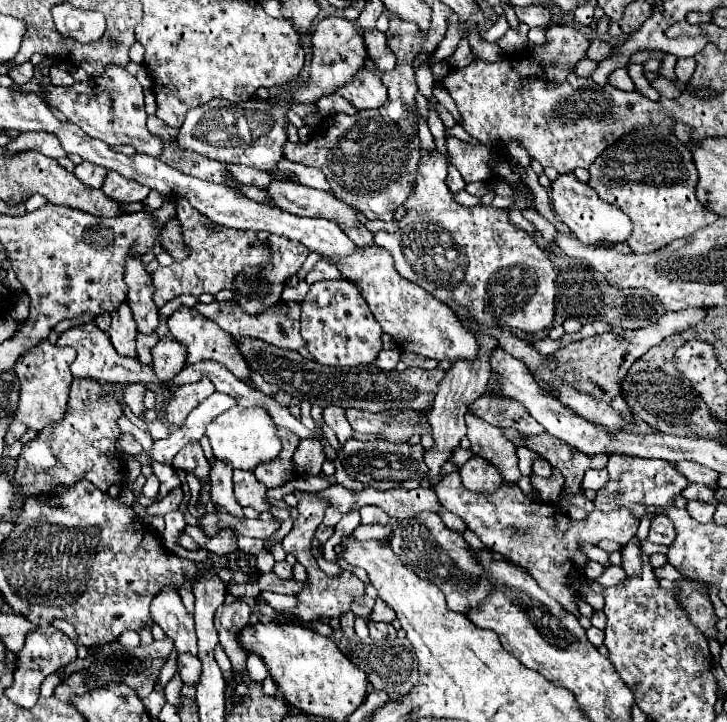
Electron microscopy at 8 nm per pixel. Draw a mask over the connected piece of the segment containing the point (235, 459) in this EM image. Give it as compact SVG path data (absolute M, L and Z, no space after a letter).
M231 407L227 413L221 413L215 421L211 421L205 429L205 435L213 447L213 457L217 461L229 463L235 469L251 471L263 461L271 461L279 455L279 437L275 437L275 423L269 413L261 407Z

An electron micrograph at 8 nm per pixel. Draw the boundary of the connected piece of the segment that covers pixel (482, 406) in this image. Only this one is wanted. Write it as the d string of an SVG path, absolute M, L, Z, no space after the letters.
M479 397L477 401L473 401L469 405L469 413L481 417L483 421L487 421L493 427L505 429L505 427L513 427L523 435L539 435L545 429L527 413L527 409L523 409L523 405L519 405L519 401L509 399L507 401L487 401L487 397Z

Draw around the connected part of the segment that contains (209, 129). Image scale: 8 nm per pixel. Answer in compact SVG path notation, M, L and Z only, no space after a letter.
M213 99L187 113L177 135L177 143L183 149L191 149L221 163L243 163L269 173L283 157L283 145L287 143L287 133L283 129L283 125L287 123L285 113L287 107L283 105L269 107L267 103L253 99L245 103L227 103L223 99Z

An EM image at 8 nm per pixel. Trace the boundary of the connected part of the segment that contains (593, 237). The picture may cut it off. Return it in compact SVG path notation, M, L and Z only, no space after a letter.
M573 173L559 175L557 181L551 183L551 207L555 215L571 229L571 233L583 243L583 245L615 245L627 241L627 237L633 231L633 225L629 217L621 211L615 209L615 205L607 205L597 197L597 193L581 183Z

